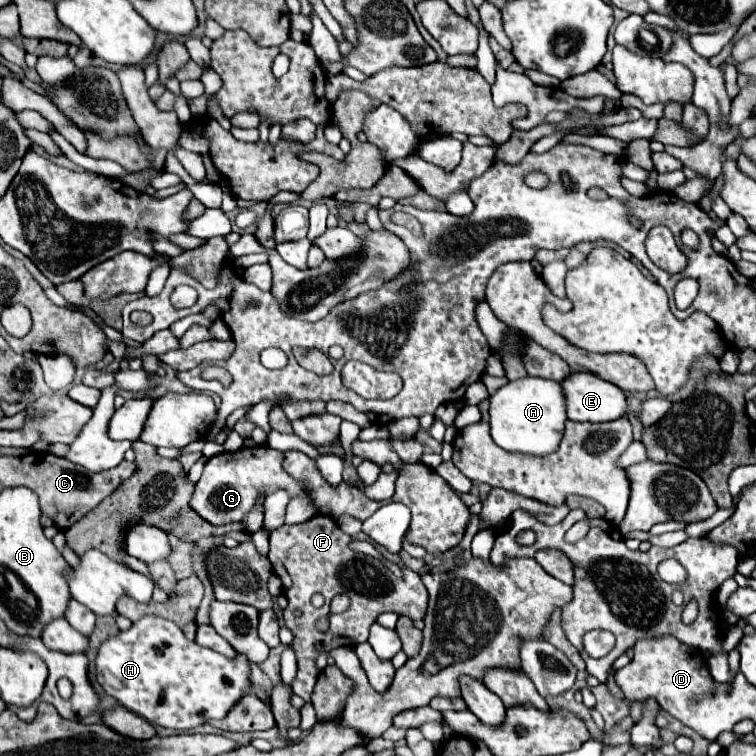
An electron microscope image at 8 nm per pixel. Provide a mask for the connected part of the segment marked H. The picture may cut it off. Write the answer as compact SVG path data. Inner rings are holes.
M153 616L105 640L95 666L107 694L147 722L175 730L191 730L213 718L225 718L243 696L253 694L251 662L245 654L227 658L187 640L175 622Z

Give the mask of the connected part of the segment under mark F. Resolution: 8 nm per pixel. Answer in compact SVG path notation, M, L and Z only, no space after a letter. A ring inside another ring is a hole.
M315 516L303 524L281 526L271 532L269 540L269 560L275 574L281 578L285 596L289 600L289 606L283 612L285 626L295 634L293 650L297 654L299 670L293 682L293 692L305 702L311 702L311 692L317 680L313 650L315 642L321 642L327 652L337 646L355 646L369 638L371 624L383 612L393 612L411 620L423 620L427 614L429 594L421 582L421 576L401 566L403 576L397 578L381 560L353 552L349 548L349 536L329 516ZM315 592L321 592L325 596L325 604L321 608L315 608L311 604L311 596ZM335 594L347 594L351 598L351 606L343 614L333 614L329 610L331 598ZM295 610L301 610L299 618L295 618ZM323 616L327 616L331 622L327 632L321 632L315 626Z

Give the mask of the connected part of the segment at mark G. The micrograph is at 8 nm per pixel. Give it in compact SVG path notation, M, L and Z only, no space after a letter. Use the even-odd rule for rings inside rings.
M243 446L241 450L235 452L221 452L207 460L205 470L195 486L191 506L207 522L215 526L223 526L243 520L253 510L259 496L269 496L275 490L285 490L291 498L301 494L311 496L307 484L303 480L293 478L283 468L283 460L285 454L269 446Z

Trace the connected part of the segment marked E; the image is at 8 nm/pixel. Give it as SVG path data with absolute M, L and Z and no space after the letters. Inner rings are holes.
M573 372L563 380L567 416L573 422L611 422L627 416L627 396L615 384L589 372Z

